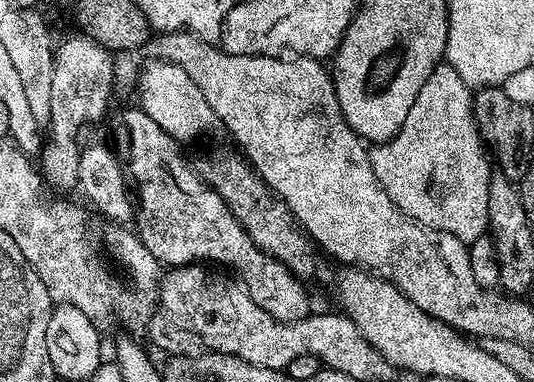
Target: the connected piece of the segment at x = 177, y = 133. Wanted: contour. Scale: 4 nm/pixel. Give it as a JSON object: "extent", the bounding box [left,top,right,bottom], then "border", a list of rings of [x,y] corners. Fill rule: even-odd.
{"extent":[139,59,218,143],"border":[[[157,59],[154,62],[154,65],[149,65],[146,69],[144,66],[139,73],[139,86],[141,85],[139,108],[147,115],[151,115],[151,119],[155,119],[155,123],[159,123],[159,127],[163,127],[163,131],[167,131],[167,135],[178,143],[193,141],[204,129],[216,126],[218,120],[211,103],[207,103],[203,91],[199,91],[195,79],[187,75],[184,67],[164,59]]]}

